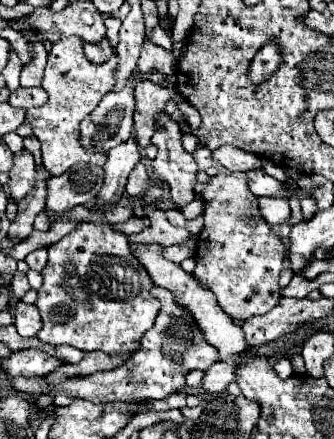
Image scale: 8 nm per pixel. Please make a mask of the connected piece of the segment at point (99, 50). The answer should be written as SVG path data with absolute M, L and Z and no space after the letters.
M104 37L100 43L84 43L84 53L86 53L86 57L88 57L88 61L92 61L92 63L104 63L104 61L108 61L110 59L110 55L114 53L114 49L110 47L110 43L108 43L108 39Z

